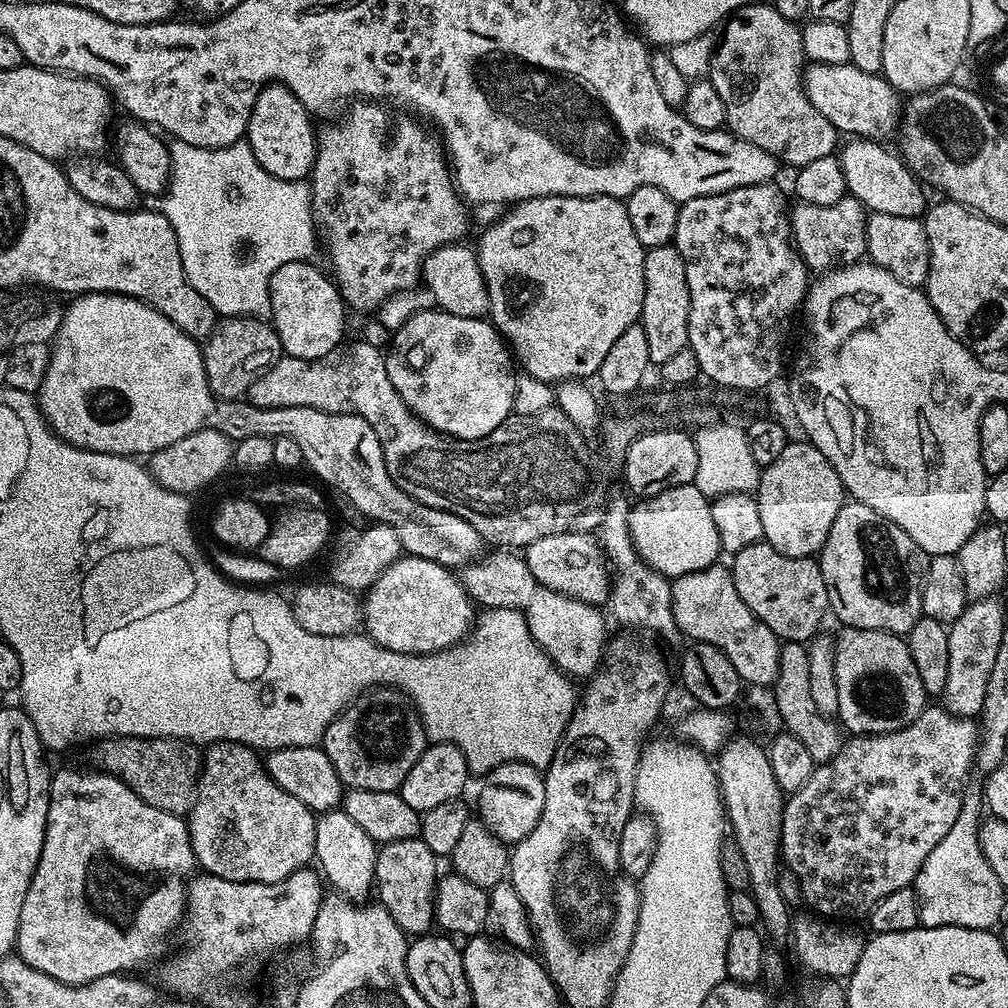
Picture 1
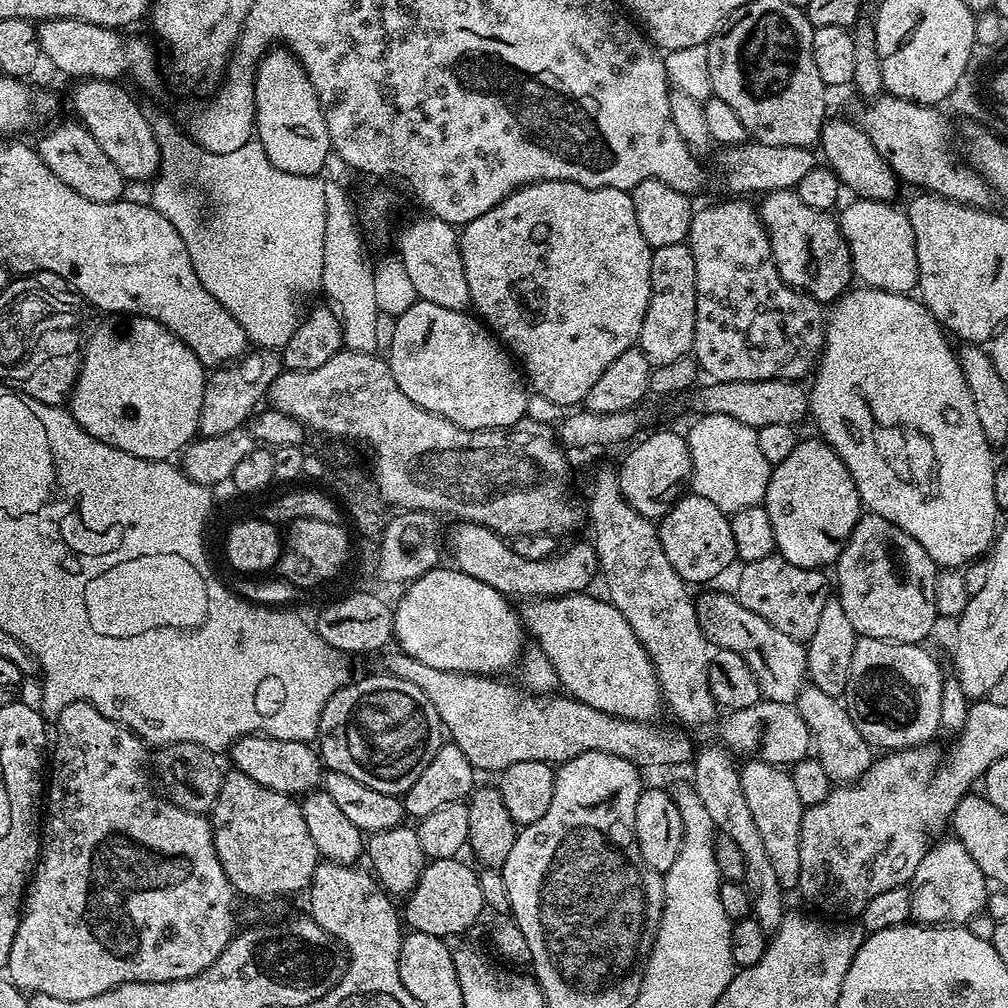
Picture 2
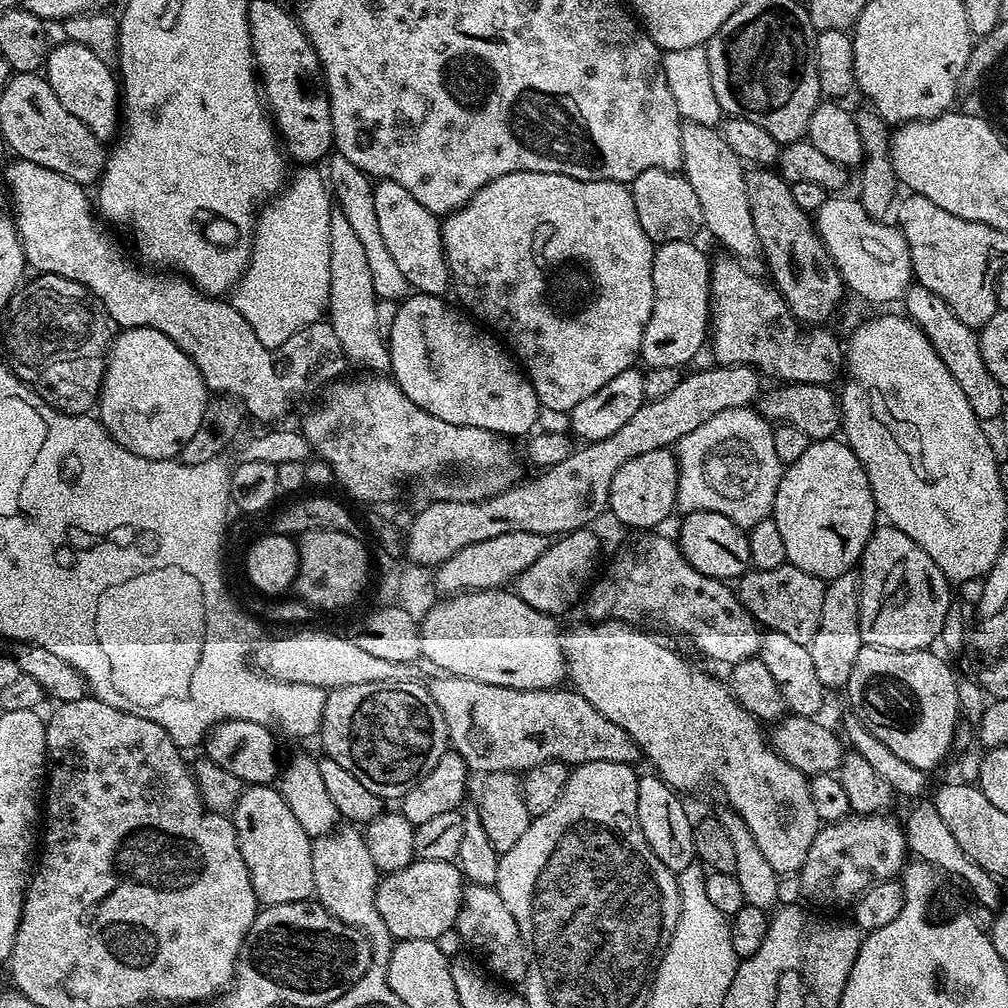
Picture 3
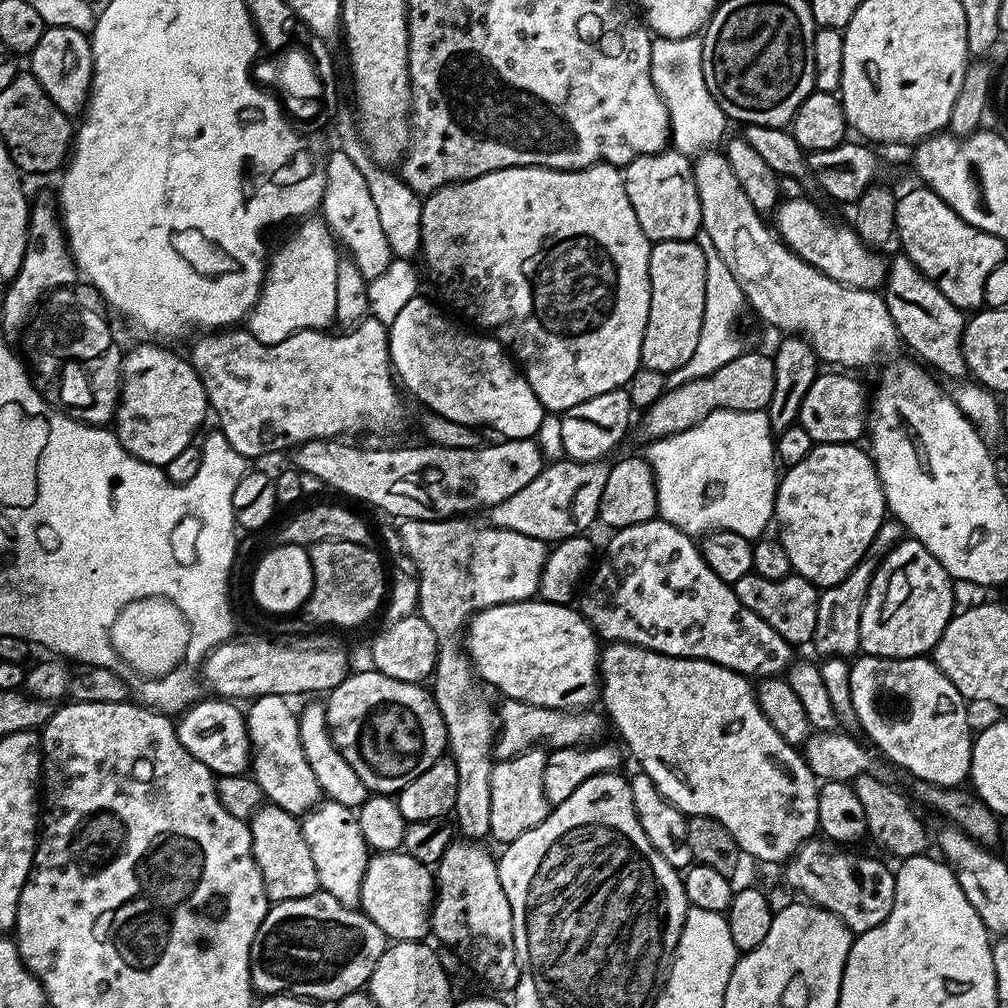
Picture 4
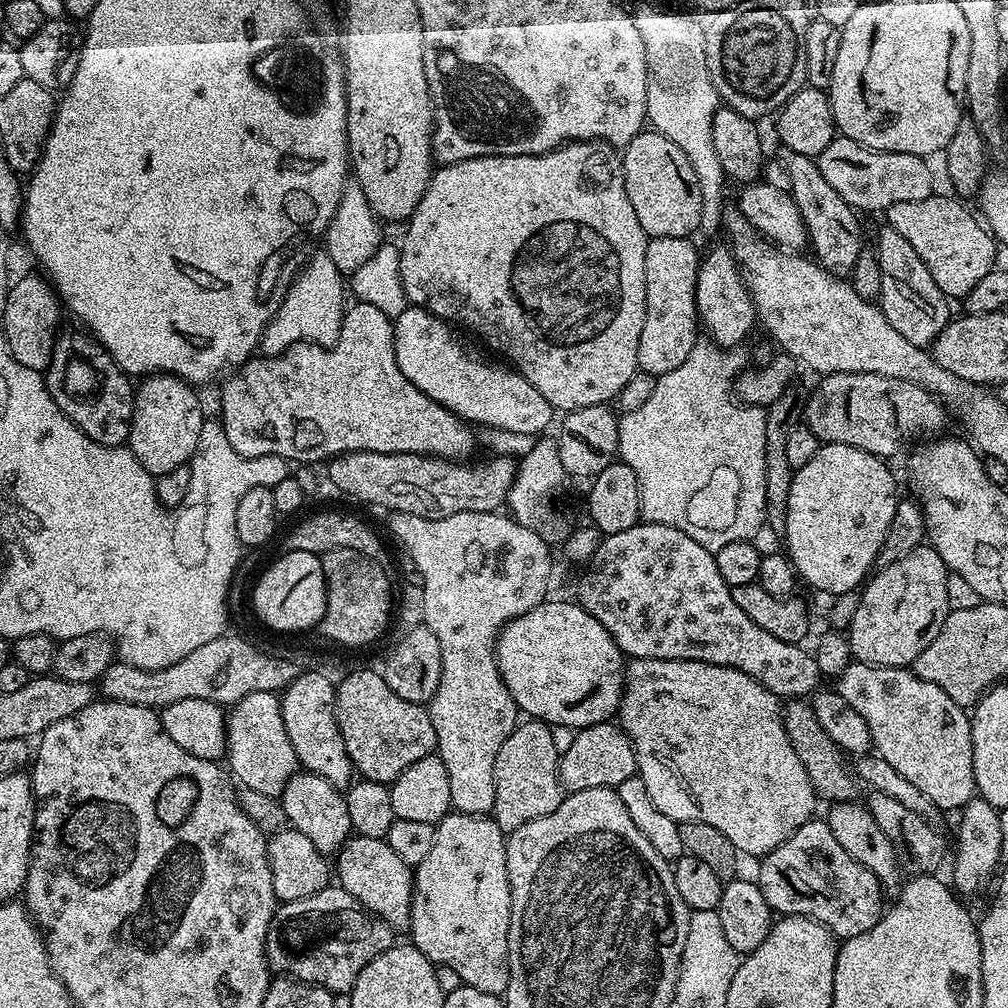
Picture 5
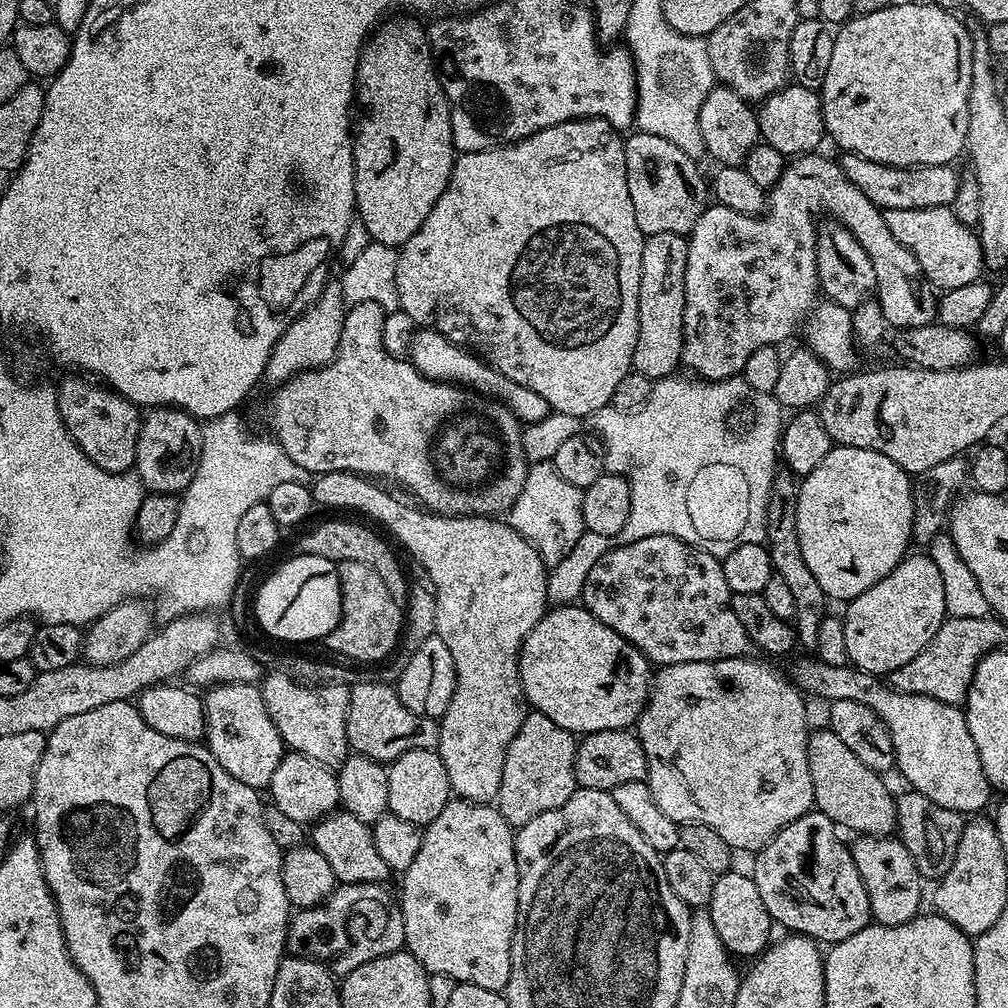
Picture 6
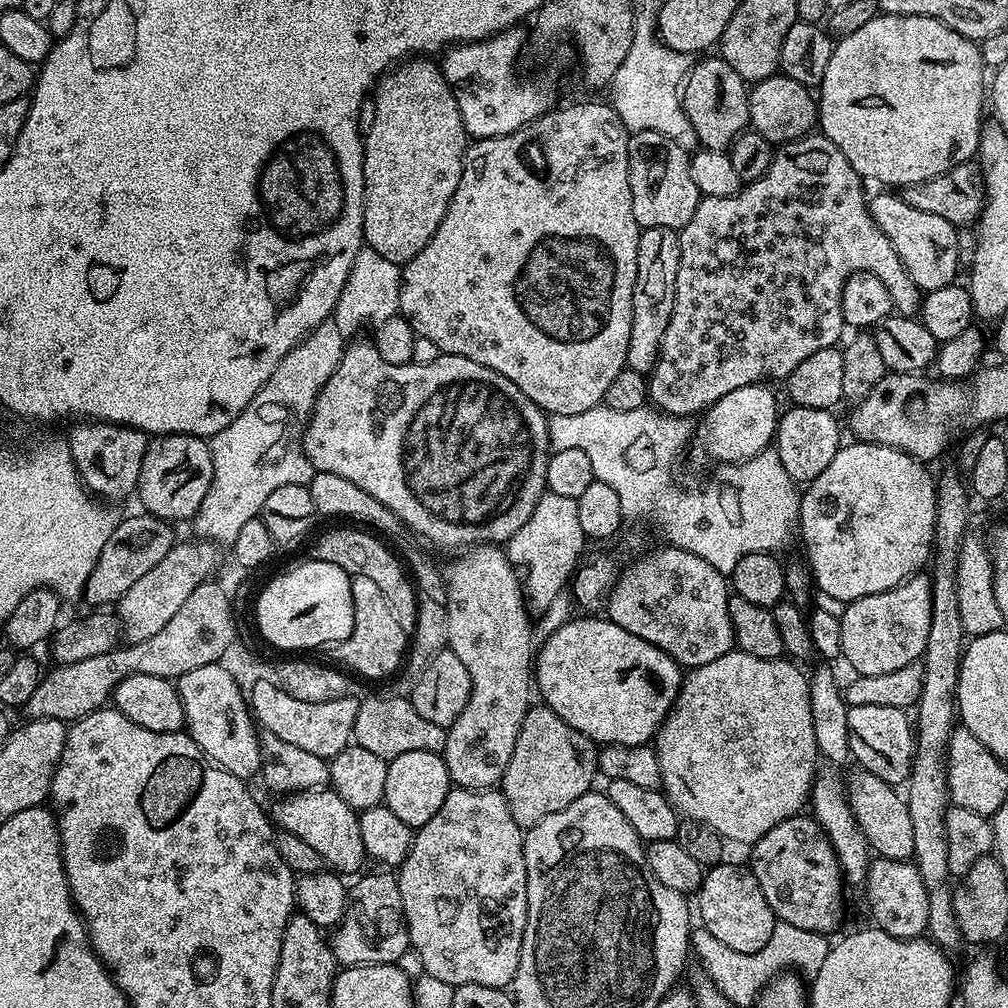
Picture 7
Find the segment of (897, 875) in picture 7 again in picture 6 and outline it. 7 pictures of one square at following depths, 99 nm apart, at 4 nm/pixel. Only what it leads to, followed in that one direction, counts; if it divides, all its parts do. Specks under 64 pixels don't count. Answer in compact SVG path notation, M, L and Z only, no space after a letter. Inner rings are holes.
M857 835L851 841L854 866L858 866L858 874L862 874L862 882L866 886L866 894L870 898L872 920L886 926L902 926L915 916L921 915L920 884L922 877L910 850L899 838L892 836Z

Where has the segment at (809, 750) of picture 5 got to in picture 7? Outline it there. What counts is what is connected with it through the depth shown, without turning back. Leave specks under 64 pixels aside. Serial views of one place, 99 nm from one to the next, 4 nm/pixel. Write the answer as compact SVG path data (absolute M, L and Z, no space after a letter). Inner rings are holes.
M856 770L856 773L849 780L846 780L848 805L852 811L852 816L858 822L858 826L864 836L868 839L869 849L877 857L885 860L912 860L914 857L914 822L910 822L907 799L901 793L899 796L896 792L899 791L893 785L882 782L882 778L863 770Z

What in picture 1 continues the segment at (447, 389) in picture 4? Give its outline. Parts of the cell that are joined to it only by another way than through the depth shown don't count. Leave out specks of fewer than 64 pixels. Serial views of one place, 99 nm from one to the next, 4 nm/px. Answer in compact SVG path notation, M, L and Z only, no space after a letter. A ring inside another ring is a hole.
M438 307L427 308L424 312L414 314L414 318L410 318L410 322L406 322L406 326L402 326L394 332L392 343L386 349L386 370L390 374L390 382L394 382L394 390L398 390L398 394L406 402L408 408L412 409L421 420L435 426L447 436L455 436L457 440L480 440L494 431L496 427L502 426L504 421L513 415L518 387L514 356L504 337L496 331L495 324L487 319L455 317L454 314L441 311Z

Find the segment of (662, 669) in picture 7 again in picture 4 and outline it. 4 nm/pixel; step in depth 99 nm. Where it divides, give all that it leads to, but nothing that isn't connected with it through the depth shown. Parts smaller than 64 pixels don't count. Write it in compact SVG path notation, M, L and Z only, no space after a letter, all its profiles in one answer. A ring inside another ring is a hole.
M539 598L531 600L519 600L518 602L506 602L498 606L490 606L484 608L481 612L475 613L469 619L466 625L466 637L468 636L468 644L466 640L466 651L468 659L472 661L472 667L479 679L483 681L489 689L497 688L501 692L501 697L509 700L517 700L518 702L526 702L530 706L546 706L550 710L566 710L567 712L575 712L577 710L588 710L593 707L592 704L597 703L598 697L601 695L600 686L600 653L602 651L601 641L598 639L596 632L588 625L588 619L585 618L575 607L566 604L551 604Z

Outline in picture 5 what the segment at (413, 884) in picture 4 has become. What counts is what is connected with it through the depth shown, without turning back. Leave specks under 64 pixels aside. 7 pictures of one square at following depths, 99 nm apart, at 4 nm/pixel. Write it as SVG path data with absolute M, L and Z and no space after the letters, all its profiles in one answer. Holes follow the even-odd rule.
M351 835L334 856L334 872L340 875L339 887L345 888L373 916L386 921L394 930L407 929L412 922L413 869L394 850L387 839Z

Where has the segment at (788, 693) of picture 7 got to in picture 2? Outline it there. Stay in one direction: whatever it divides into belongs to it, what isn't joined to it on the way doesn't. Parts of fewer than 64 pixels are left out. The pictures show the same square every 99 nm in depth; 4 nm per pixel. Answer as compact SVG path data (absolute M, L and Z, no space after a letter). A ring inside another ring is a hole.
M577 594L574 596L550 596L547 598L532 598L522 608L522 620L532 631L535 643L556 672L559 687L574 700L581 700L599 712L618 716L621 720L638 720L652 722L657 719L662 709L662 695L656 667L648 656L642 642L630 628L626 618L609 603L607 599L599 600L592 594ZM752 758L748 765L739 769L741 790L746 798L746 806L754 816L755 825L762 834L763 845L774 866L775 877L784 890L795 889L800 883L800 863L798 846L800 845L800 827L805 804L794 790L791 775L783 767L767 764L762 759Z

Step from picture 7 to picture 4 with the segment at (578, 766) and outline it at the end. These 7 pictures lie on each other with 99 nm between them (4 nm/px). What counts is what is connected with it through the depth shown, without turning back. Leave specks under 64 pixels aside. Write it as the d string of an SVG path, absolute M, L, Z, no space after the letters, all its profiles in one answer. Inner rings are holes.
M543 747L527 748L525 752L518 753L505 760L496 760L490 770L490 836L491 839L500 840L501 845L514 842L514 838L526 834L526 830L534 830L547 818L550 805L546 798L546 790L542 790L542 773L546 770L548 752Z

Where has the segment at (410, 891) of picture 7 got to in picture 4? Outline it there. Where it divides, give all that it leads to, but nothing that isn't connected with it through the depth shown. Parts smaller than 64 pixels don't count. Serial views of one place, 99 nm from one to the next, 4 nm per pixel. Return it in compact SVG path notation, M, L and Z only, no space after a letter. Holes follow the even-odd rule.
M467 838L457 839L434 865L437 890L436 898L432 901L430 932L433 937L436 935L440 939L439 943L443 947L457 952L470 972L481 976L490 987L497 988L492 990L508 994L518 986L520 977L520 963L514 950L514 918L496 869L497 857L491 856L486 849L480 847L484 846Z

